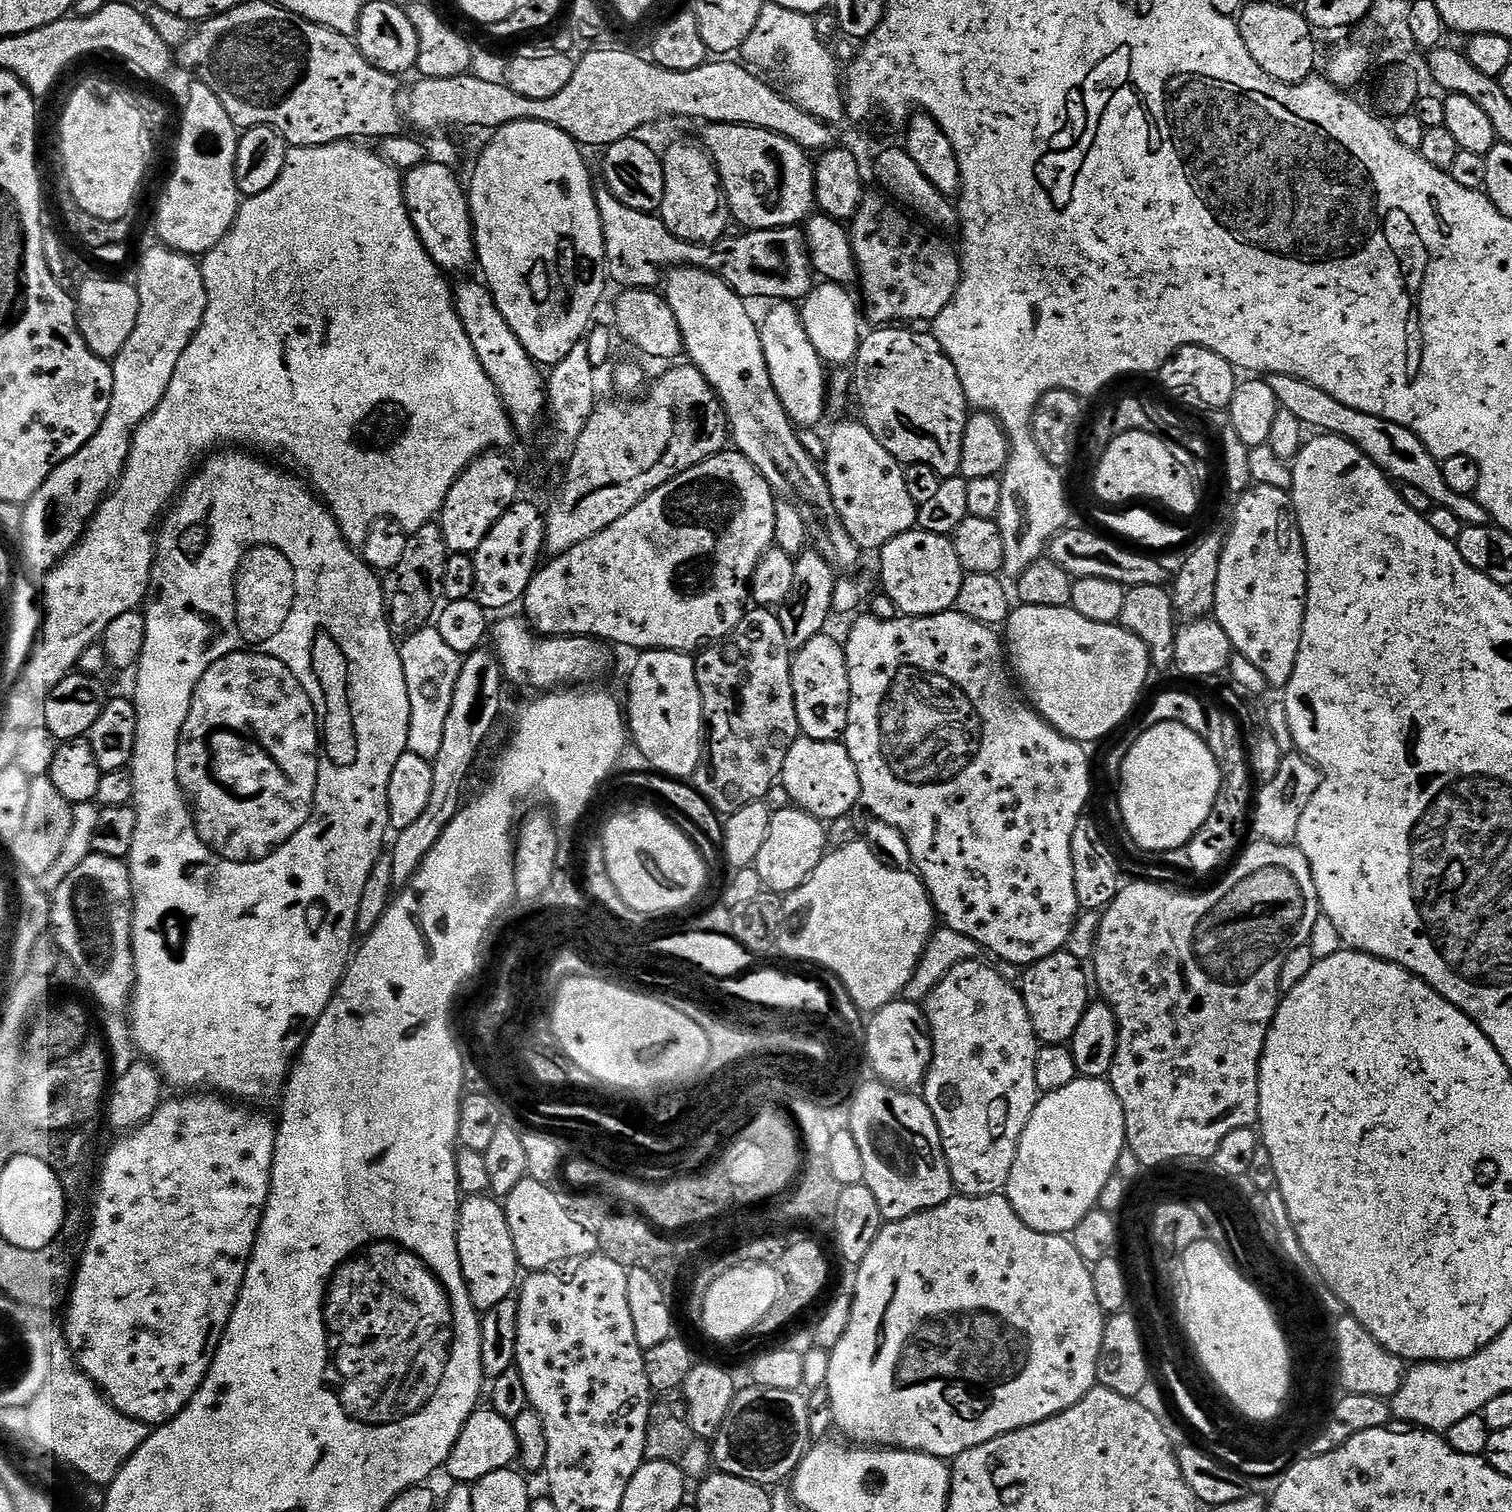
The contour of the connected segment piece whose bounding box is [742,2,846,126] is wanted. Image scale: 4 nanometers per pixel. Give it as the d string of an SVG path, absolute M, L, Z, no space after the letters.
M774 2L765 3L762 14L758 14L754 30L750 30L750 38L746 38L742 60L745 65L769 77L777 76L784 83L782 88L788 99L793 100L806 114L814 114L814 118L822 122L840 126L846 120L842 76L836 73L838 61L833 49L828 49L820 41L816 22L813 17L798 10L786 10L786 6L778 6Z

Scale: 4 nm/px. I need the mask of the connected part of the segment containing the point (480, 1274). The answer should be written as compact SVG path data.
M488 1194L467 1197L460 1205L456 1237L458 1238L458 1262L462 1262L462 1274L466 1278L470 1298L477 1312L481 1314L489 1312L491 1308L498 1306L498 1302L509 1299L517 1291L518 1277L522 1272L514 1250L514 1238L510 1238L510 1222L506 1222L503 1203Z

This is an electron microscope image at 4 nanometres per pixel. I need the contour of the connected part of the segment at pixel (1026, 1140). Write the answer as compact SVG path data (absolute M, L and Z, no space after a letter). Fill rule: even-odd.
M1078 1078L1062 1090L1045 1092L1036 1101L1034 1114L1026 1122L1026 1130L1020 1139L1018 1154L1010 1170L1006 1195L1014 1206L1018 1218L1039 1232L1046 1234L1070 1234L1100 1203L1102 1186L1117 1175L1120 1155L1126 1151L1126 1118L1118 1094L1114 1094L1107 1079Z

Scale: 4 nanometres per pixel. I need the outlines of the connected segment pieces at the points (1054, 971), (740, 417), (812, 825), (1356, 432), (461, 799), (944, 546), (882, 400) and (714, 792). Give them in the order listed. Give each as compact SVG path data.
M1065 950L1050 954L1050 958L1042 958L1038 962L1027 965L1023 972L1024 1005L1030 1014L1030 1022L1034 1026L1037 1040L1041 1045L1067 1045L1071 1041L1074 1030L1078 1030L1078 1022L1082 1022L1082 1014L1086 1014L1090 1003L1088 997L1090 976L1086 971L1085 961L1079 960Z
M701 268L671 269L663 281L662 295L670 302L670 310L674 310L674 318L678 318L678 330L682 330L684 352L687 359L693 368L697 368L704 375L706 382L710 382L716 396L724 404L724 413L728 416L730 440L735 451L743 454L767 478L773 489L787 503L803 510L809 521L817 520L814 536L815 539L816 536L820 539L819 547L826 550L826 555L833 568L837 570L855 569L858 549L854 538L850 538L850 534L846 534L846 526L842 526L836 508L832 505L830 486L826 482L821 465L802 448L797 425L788 419L786 410L778 398L778 390L774 390L774 382L770 382L766 354L762 354L760 326L757 317L754 318L748 313L748 308L744 305L747 304L745 297L736 293L715 272L707 272Z
M795 806L772 813L766 842L762 842L762 850L758 850L754 865L758 878L762 878L767 891L787 894L805 884L810 874L814 874L818 862L822 862L829 851L828 832L824 828L827 828L825 821L814 818Z
M1278 374L1267 377L1267 381L1270 390L1274 390L1274 398L1278 398L1280 406L1290 410L1290 414L1294 414L1294 418L1298 418L1298 422L1303 424L1305 429L1346 438L1351 444L1358 446L1358 450L1362 450L1362 454L1366 454L1366 458L1370 458L1374 466L1382 469L1389 480L1403 487L1422 490L1435 507L1458 514L1465 526L1473 528L1489 523L1487 507L1479 499L1454 494L1454 490L1446 486L1446 478L1442 478L1441 461L1435 460L1430 450L1426 450L1422 441L1410 430L1406 430L1406 426L1398 426L1398 422L1386 422L1386 418L1378 418L1374 414L1350 410L1350 406L1342 406L1338 398L1330 398L1326 390L1318 390L1318 386L1314 386L1309 380Z
M477 650L469 652L463 657L458 674L458 686L454 686L454 698L450 702L450 714L446 714L446 726L442 730L442 747L438 749L438 754L432 760L434 770L434 786L430 790L430 799L426 806L426 811L417 820L406 826L406 830L395 833L394 839L390 844L390 870L392 871L392 882L396 886L407 885L412 876L422 866L426 854L438 842L442 836L442 830L450 824L452 819L460 812L465 803L464 783L468 780L468 775L472 772L472 767L476 764L476 755L484 748L484 743L488 740L488 735L492 732L492 727L496 724L496 719L500 716L500 695L504 692L506 681L504 669L500 666L500 660L496 657L495 651Z
M919 530L898 534L898 538L879 549L878 556L878 580L883 595L889 596L903 615L933 616L955 609L958 590L962 590L966 573L948 536Z
M880 326L863 337L860 341L860 349L856 352L854 361L854 396L860 399L860 412L862 423L870 430L870 434L874 434L874 438L878 438L878 442L882 442L882 446L886 446L886 450L890 450L890 454L895 460L899 460L905 466L911 464L921 464L924 468L933 468L937 472L937 477L952 478L960 471L960 463L962 462L962 438L966 434L966 422L970 415L970 405L966 394L962 390L962 382L958 382L958 370L954 370L954 362L950 362L950 358L942 350L942 346L937 342L931 331L911 332L908 326Z
M756 606L745 611L744 621L731 636L707 645L695 657L704 718L710 729L706 736L706 764L709 764L709 768L703 769L704 777L702 772L698 787L703 796L716 807L716 811L725 817L742 810L742 806L763 801L770 786L780 779L780 771L790 746L802 735L792 685L793 655L793 649L786 642L786 633L782 631L779 615Z

